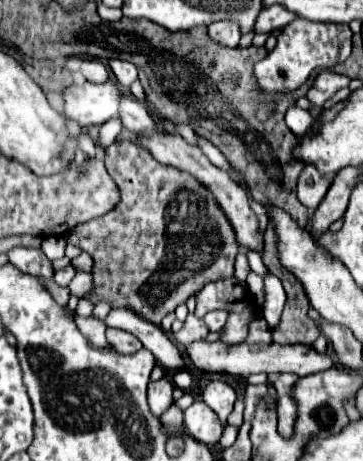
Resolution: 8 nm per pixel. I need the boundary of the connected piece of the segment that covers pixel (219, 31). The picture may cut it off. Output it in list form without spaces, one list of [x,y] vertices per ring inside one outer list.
[[[215,21],[209,25],[209,37],[227,47],[237,47],[241,35],[241,27],[233,21]]]

